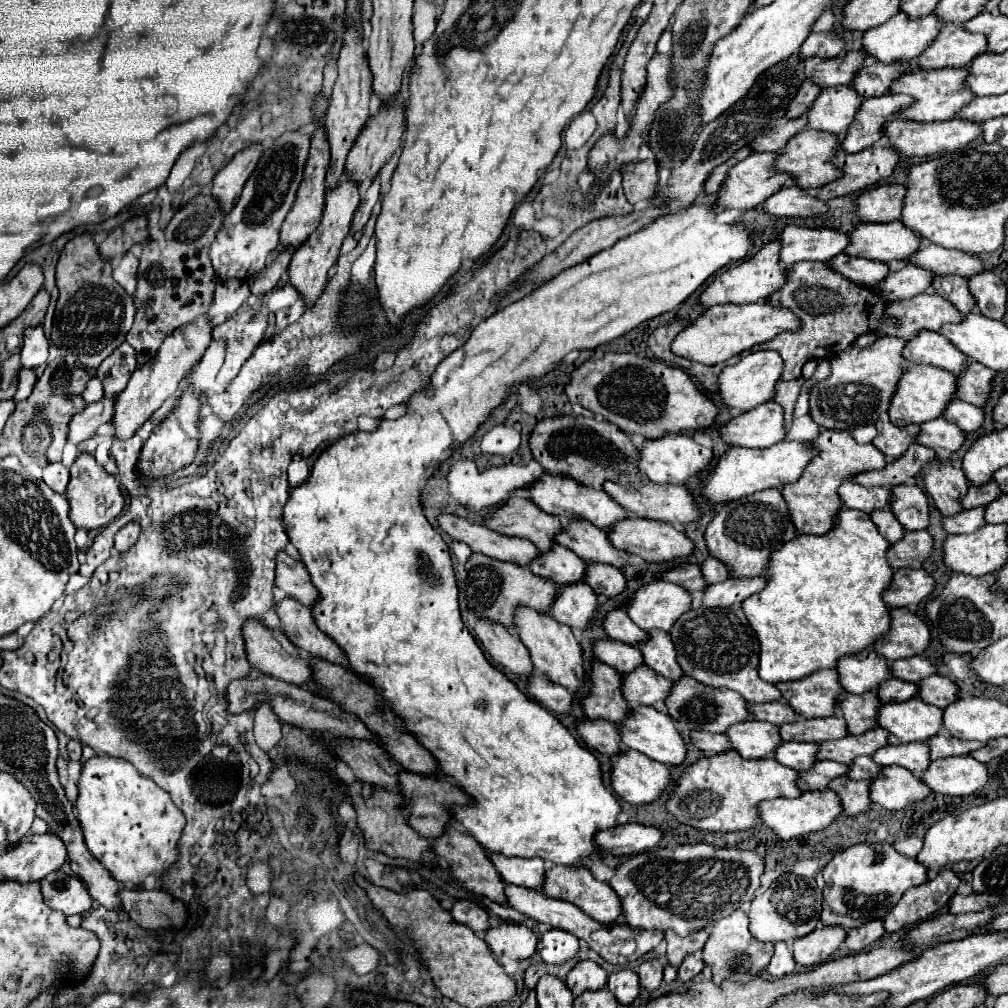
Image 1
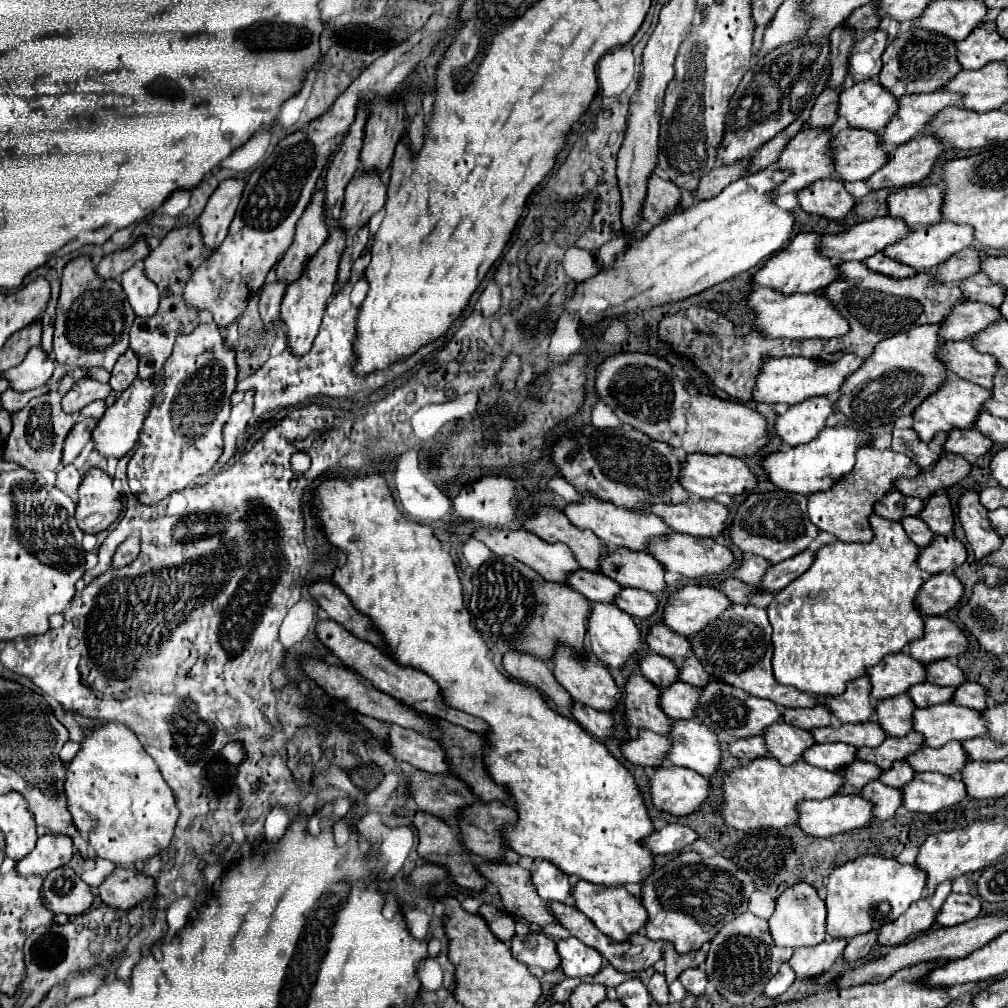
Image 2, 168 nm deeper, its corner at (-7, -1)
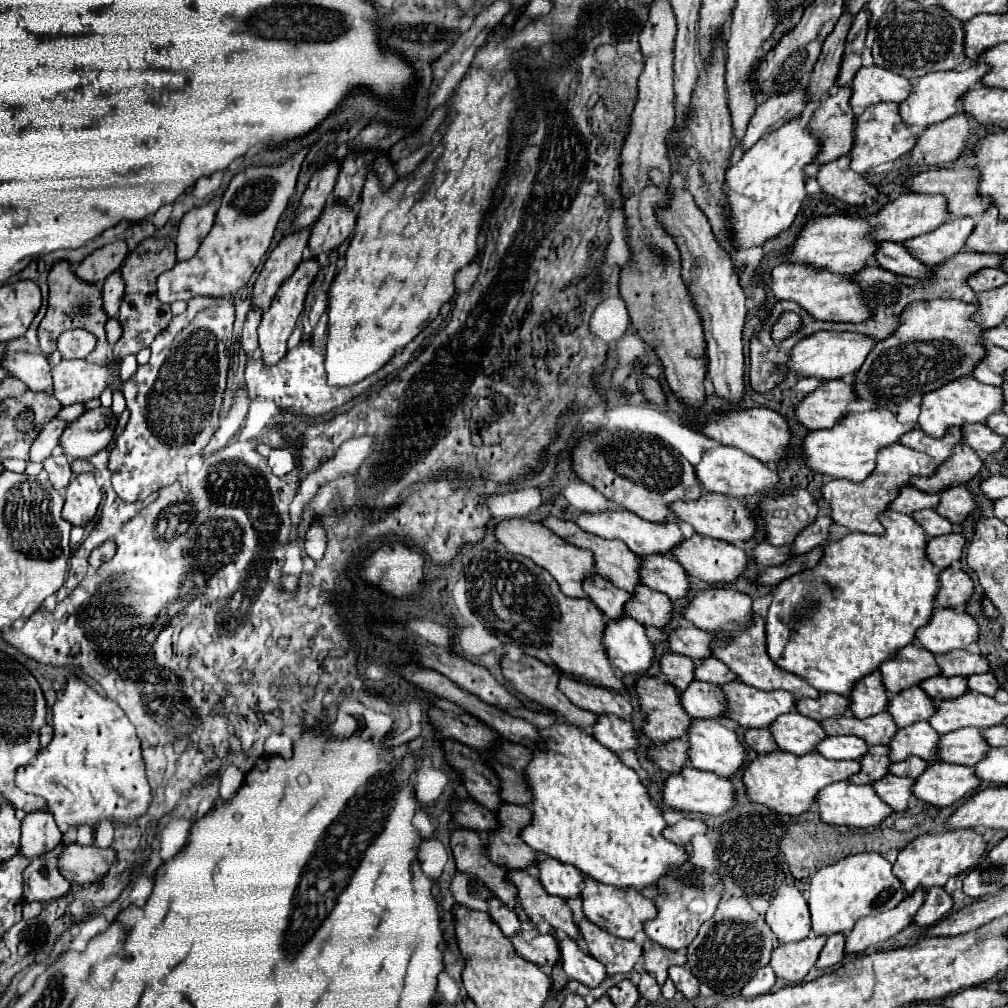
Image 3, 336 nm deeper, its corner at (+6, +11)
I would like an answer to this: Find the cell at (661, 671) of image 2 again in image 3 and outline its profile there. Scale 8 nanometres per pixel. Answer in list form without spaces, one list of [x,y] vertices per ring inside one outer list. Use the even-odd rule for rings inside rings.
[[[668,653],[660,659],[660,671],[668,677],[668,681],[674,685],[676,691],[682,691],[686,687],[686,683],[690,683],[694,679],[694,675],[692,675],[694,661],[684,655]]]

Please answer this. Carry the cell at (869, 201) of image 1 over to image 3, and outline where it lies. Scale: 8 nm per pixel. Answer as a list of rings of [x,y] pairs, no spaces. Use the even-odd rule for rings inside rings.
[[[970,167],[960,171],[950,169],[928,169],[910,179],[906,179],[904,187],[908,193],[918,195],[946,195],[946,209],[950,217],[974,217],[988,209],[990,201],[978,195],[978,173]]]

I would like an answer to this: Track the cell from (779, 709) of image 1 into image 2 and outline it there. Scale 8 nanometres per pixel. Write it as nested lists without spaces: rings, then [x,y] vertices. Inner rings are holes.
[[[823,705],[813,709],[785,709],[783,721],[801,729],[815,729],[815,727],[829,727],[831,725],[831,711]]]

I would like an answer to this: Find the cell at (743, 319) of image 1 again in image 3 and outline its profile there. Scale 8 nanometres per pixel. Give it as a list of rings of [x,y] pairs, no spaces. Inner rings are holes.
[[[778,265],[772,269],[772,293],[778,301],[794,301],[808,315],[818,321],[864,321],[870,311],[866,309],[860,289],[846,275],[834,275],[830,271],[814,271],[806,265]]]

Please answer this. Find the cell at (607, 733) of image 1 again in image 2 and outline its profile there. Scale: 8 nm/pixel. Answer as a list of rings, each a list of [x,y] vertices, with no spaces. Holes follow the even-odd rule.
[[[641,731],[639,739],[625,741],[623,743],[623,755],[627,761],[647,767],[647,769],[657,769],[665,765],[665,759],[671,749],[671,739],[663,735],[651,735],[649,731]]]

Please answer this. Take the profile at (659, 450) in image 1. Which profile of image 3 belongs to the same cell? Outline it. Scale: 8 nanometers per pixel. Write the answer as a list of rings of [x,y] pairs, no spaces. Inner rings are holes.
[[[716,447],[716,449],[706,449],[702,453],[700,463],[696,465],[696,475],[698,481],[702,483],[704,491],[712,493],[724,493],[732,497],[746,497],[756,491],[764,491],[768,487],[774,487],[778,483],[778,473],[764,465],[762,461],[746,455],[744,451],[736,447]]]

